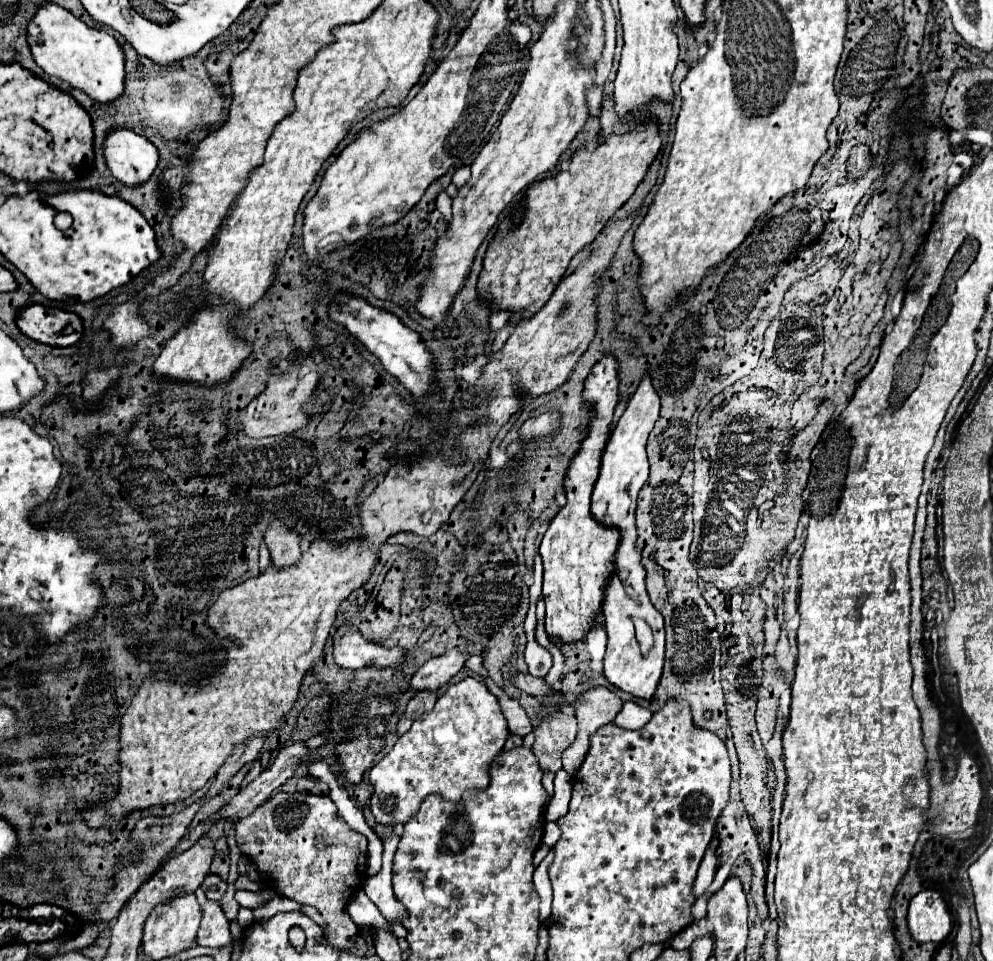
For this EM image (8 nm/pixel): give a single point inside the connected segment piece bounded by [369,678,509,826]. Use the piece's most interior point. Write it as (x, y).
(448, 751)

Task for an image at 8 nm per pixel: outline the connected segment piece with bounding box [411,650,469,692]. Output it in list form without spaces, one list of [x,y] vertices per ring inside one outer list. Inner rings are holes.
[[[449,650],[439,658],[429,660],[427,664],[423,664],[411,678],[411,688],[417,692],[437,692],[441,686],[445,686],[449,682],[451,676],[455,676],[465,660],[469,658],[467,652],[459,652],[459,650]]]

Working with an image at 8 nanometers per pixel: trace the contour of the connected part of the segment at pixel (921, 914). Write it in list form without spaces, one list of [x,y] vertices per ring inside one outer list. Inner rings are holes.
[[[921,890],[911,898],[907,928],[913,942],[943,942],[951,932],[951,914],[937,890]]]

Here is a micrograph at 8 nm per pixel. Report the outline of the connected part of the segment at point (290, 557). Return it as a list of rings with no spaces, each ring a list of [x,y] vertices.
[[[273,522],[273,528],[265,534],[265,544],[271,552],[271,560],[277,568],[299,564],[301,560],[301,546],[299,536],[295,532],[289,532],[285,524]]]

